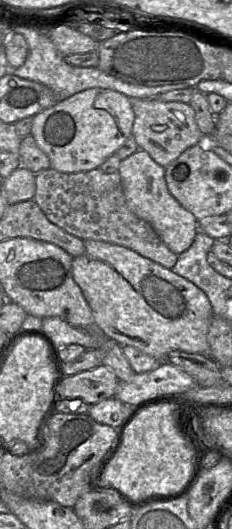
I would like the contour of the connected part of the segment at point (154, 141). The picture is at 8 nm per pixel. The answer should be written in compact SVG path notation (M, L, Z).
M130 98L134 112L132 136L138 149L146 151L151 158L167 167L187 148L206 141L195 121L195 112L189 103L160 101L156 98Z

